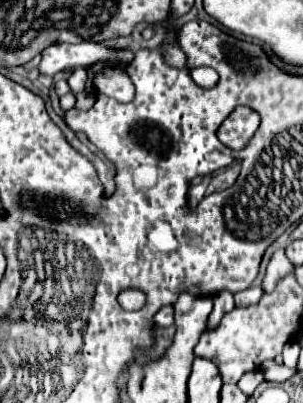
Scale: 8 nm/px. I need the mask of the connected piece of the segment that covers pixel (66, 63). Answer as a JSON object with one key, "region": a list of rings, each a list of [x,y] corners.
{"region":[[[85,41],[79,45],[69,43],[55,43],[43,51],[43,61],[39,65],[43,75],[53,77],[57,71],[63,69],[77,69],[77,67],[93,67],[99,61],[119,61],[129,63],[135,57],[131,49],[111,49],[103,43]]]}

